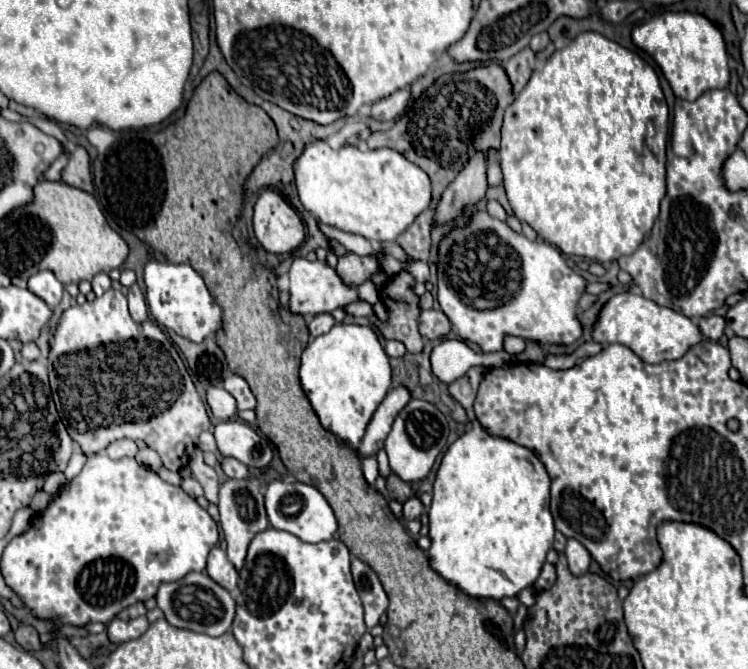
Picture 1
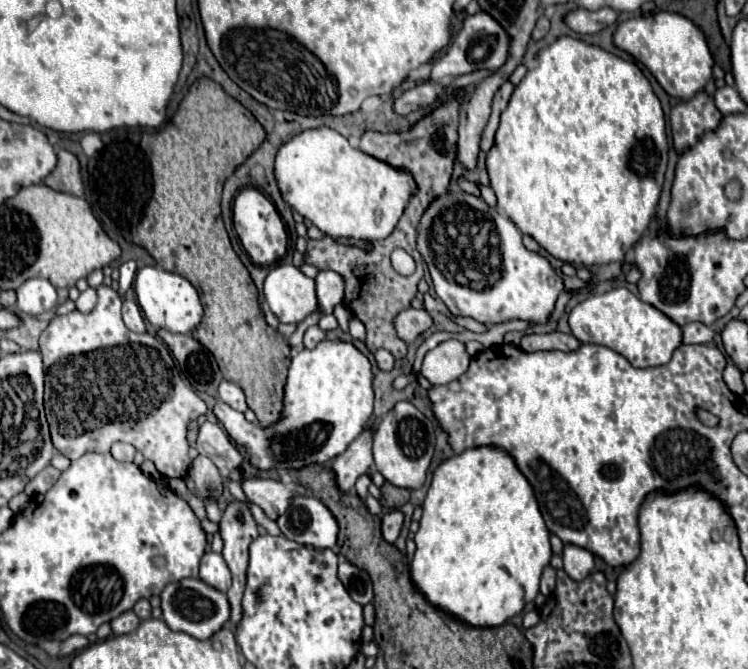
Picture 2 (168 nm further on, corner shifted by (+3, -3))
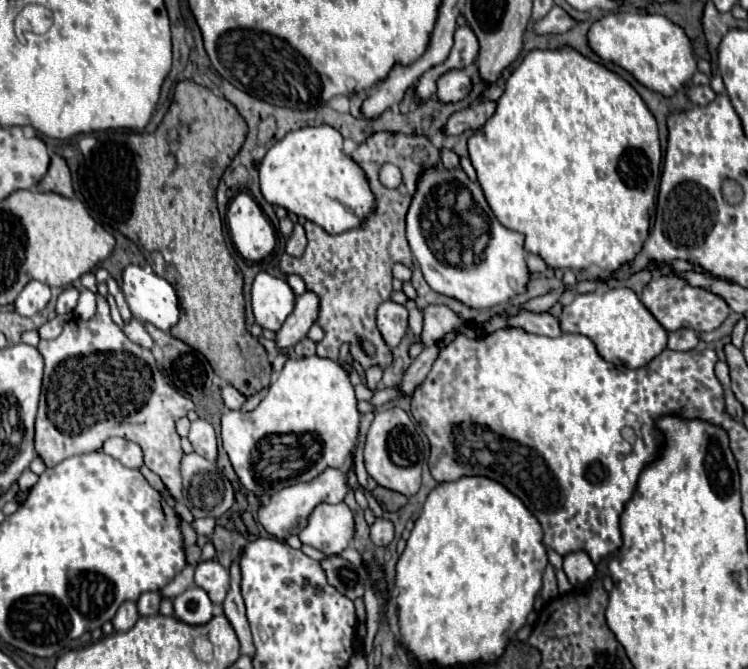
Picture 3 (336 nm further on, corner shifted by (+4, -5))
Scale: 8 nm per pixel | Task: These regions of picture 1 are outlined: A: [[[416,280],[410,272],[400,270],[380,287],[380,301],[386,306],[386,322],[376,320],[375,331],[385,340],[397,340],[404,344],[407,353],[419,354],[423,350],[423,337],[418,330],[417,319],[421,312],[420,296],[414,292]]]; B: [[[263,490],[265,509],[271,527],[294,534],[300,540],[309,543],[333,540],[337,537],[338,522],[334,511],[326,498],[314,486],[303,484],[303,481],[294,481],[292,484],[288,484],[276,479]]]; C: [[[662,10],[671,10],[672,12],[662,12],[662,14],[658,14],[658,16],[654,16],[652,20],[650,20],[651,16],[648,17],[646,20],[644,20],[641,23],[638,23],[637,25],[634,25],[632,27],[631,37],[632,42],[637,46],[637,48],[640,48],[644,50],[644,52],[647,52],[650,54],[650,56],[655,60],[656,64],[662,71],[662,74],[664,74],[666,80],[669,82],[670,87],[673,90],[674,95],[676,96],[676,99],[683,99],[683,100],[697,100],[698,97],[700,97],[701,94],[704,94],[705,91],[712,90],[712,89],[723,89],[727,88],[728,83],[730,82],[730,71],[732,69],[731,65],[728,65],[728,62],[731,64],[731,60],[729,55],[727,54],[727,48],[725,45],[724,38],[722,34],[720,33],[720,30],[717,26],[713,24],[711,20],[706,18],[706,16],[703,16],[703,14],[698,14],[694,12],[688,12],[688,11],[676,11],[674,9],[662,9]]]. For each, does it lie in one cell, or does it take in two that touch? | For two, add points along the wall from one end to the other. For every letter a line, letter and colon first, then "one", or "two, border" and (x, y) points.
A: one
B: one
C: one

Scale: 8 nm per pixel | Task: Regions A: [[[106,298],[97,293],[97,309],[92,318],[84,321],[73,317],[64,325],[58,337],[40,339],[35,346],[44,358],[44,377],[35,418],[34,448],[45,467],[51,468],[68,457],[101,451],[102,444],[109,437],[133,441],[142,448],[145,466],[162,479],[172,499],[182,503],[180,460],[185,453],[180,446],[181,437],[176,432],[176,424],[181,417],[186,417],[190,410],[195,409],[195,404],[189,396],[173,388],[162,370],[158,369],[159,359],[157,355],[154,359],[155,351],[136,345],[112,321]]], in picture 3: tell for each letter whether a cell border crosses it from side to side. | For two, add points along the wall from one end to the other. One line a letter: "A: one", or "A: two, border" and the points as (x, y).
A: one

